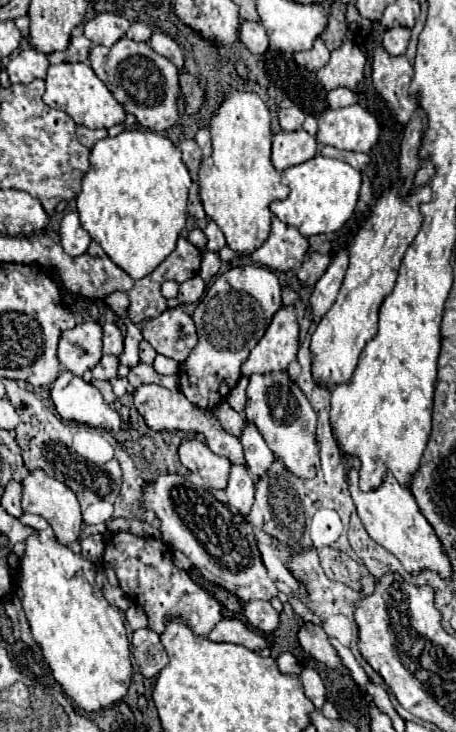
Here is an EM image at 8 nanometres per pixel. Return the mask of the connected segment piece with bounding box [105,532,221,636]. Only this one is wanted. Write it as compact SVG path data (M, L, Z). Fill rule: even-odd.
M117 532L105 548L105 564L115 570L123 592L145 610L149 628L157 634L165 632L167 620L183 618L195 636L207 636L221 620L221 604L207 590L197 586L187 572L173 566L171 554L161 540L143 540L129 532Z

